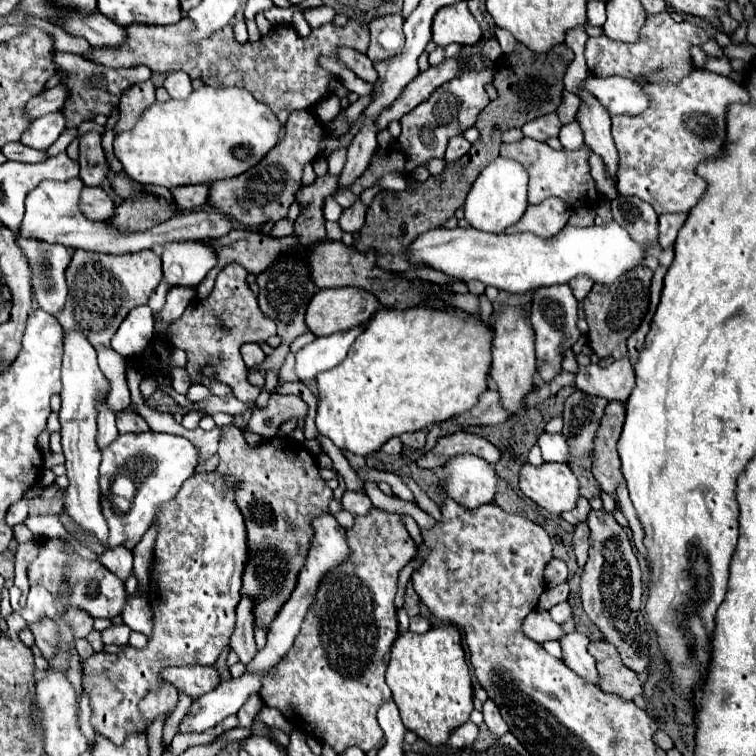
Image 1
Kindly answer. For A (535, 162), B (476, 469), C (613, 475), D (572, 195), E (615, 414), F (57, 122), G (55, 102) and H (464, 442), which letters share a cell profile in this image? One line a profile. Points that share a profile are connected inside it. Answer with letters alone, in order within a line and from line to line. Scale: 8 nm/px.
A D
B
C E
F
G
H

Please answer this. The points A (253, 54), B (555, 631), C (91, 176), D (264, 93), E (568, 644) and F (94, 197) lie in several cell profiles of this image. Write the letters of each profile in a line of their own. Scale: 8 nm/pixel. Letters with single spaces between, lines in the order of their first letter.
A D
B
C
E
F

